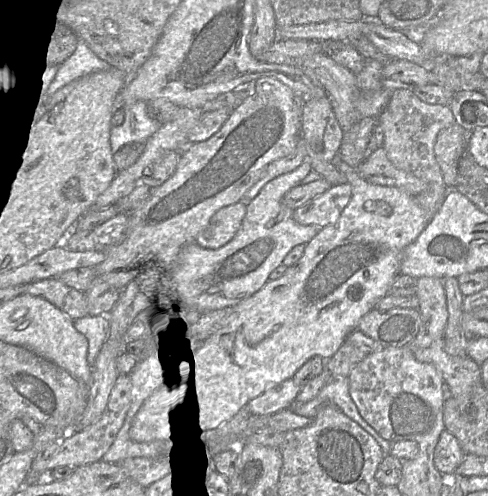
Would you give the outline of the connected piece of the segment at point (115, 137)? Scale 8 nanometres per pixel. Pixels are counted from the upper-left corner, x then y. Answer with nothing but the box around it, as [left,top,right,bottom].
[111,102,161,153]

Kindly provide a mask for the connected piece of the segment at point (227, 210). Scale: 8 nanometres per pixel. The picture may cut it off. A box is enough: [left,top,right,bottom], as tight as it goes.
[196,201,247,249]

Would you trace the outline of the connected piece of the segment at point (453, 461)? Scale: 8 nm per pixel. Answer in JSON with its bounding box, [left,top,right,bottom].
[434,429,466,477]

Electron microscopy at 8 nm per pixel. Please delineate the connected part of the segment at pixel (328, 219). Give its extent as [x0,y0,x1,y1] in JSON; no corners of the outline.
[293,185,352,227]

